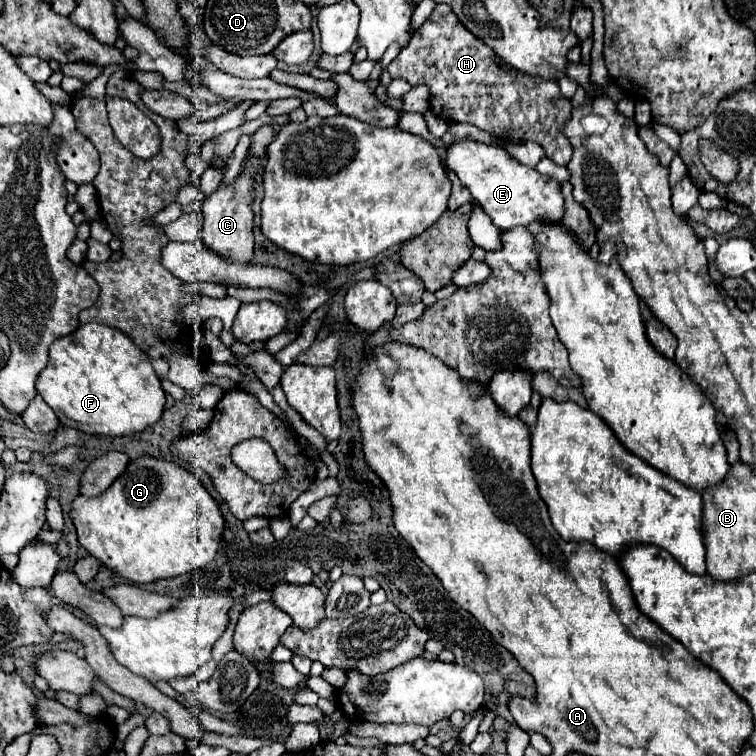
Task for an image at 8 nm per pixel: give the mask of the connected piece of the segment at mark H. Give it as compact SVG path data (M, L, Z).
M447 4L435 6L433 14L421 26L421 36L417 36L417 40L413 40L409 48L403 48L399 52L399 56L389 64L387 72L391 74L391 78L405 78L411 86L431 86L431 110L445 120L469 122L479 126L481 130L491 132L497 138L511 136L513 142L533 140L541 144L547 152L547 158L557 164L567 164L571 158L567 156L567 152L563 152L563 142L569 142L563 134L563 128L571 120L571 102L563 98L563 94L559 92L559 84L551 80L529 80L523 74L519 74L517 78L515 72L503 68L501 62L497 62L497 56L489 46L485 46L461 24L457 14Z

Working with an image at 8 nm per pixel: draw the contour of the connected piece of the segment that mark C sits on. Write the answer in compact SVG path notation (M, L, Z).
M265 124L261 126L253 136L251 136L251 148L249 148L249 158L243 162L239 176L227 184L221 182L219 188L209 194L203 200L203 214L205 214L205 224L203 224L203 232L199 242L203 242L207 248L211 248L213 252L229 258L229 260L237 260L237 262L249 262L253 258L253 200L255 200L255 174L263 174L265 168L265 152L267 146L273 142L273 138L277 136L277 124Z

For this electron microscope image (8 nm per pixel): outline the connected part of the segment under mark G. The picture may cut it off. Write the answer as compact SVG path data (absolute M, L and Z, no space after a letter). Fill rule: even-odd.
M151 456L135 458L127 470L99 496L77 496L71 504L71 520L77 530L79 544L107 568L123 576L125 580L147 584L161 578L181 576L185 572L203 568L215 558L221 546L221 534L225 528L219 504L197 482L197 478L183 466Z

